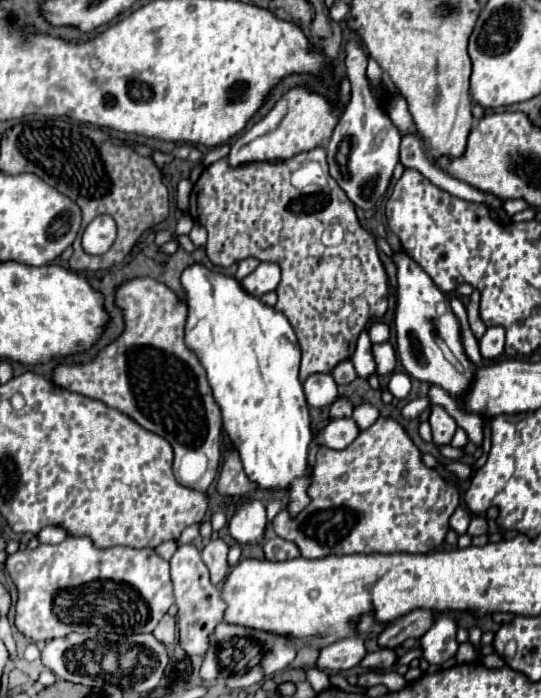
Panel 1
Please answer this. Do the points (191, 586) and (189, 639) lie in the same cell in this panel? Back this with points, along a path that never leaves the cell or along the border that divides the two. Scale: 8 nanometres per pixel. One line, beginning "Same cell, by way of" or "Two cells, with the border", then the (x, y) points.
Same cell, by way of (188, 614)

